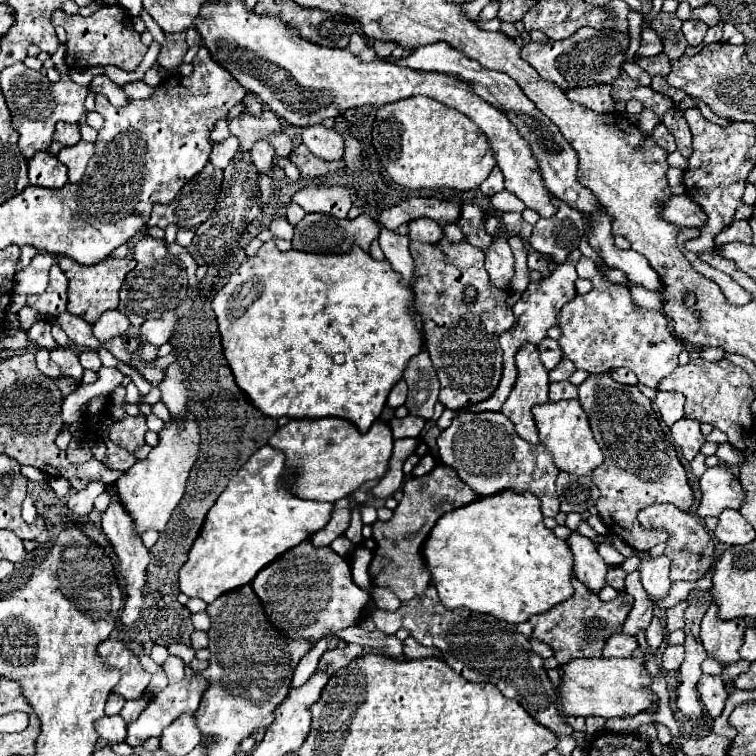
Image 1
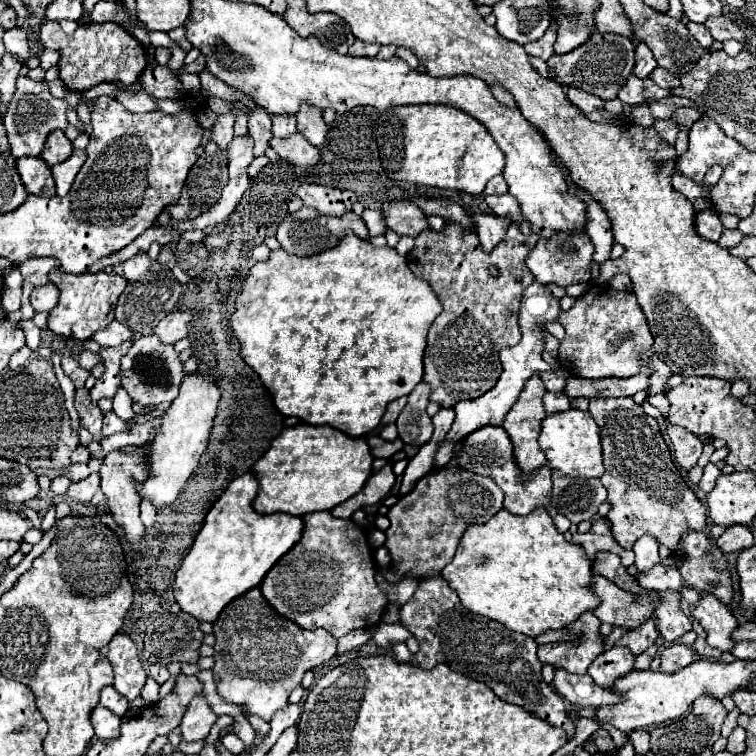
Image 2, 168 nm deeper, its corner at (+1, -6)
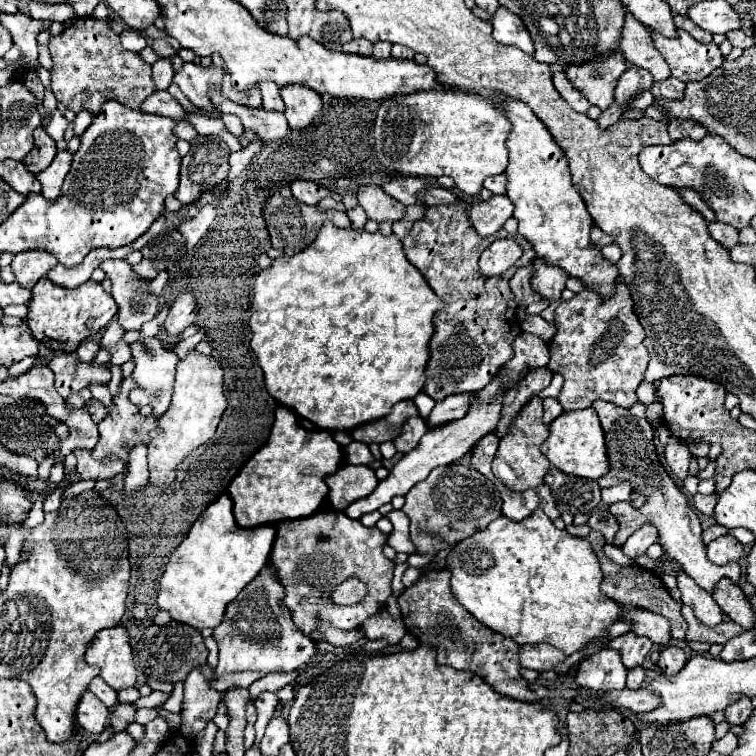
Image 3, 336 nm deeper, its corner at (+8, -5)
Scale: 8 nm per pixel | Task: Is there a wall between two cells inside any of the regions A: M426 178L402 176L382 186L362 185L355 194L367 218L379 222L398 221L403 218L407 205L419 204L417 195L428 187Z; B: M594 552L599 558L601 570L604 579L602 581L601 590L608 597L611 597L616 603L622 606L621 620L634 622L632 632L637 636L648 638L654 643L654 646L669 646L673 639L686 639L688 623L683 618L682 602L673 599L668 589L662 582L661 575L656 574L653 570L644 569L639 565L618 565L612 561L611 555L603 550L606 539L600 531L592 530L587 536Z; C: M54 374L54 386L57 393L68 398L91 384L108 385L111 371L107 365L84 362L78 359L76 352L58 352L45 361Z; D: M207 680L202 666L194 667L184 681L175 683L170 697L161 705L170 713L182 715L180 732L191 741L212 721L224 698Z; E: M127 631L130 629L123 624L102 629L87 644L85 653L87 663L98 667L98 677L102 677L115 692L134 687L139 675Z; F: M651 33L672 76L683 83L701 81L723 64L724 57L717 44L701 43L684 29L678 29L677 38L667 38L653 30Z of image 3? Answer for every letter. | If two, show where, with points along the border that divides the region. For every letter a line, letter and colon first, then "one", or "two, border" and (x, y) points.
A: two, border (380, 188), (393, 197), (406, 205)
B: two, border (622, 607), (651, 610), (661, 614), (668, 621), (670, 635), (673, 638)
C: one
D: two, border (184, 681), (183, 697), (180, 712)
E: one
F: one

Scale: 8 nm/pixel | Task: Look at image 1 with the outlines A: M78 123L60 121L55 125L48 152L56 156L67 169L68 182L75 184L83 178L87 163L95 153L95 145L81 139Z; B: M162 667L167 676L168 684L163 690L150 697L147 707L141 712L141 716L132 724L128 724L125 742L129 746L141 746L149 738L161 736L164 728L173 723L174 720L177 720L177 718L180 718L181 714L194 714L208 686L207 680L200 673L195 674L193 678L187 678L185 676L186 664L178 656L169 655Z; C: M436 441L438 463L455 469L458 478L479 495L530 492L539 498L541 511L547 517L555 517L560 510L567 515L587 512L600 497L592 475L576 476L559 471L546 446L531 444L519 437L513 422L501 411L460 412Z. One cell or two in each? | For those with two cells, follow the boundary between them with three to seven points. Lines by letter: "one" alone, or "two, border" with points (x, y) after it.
A: two, border (81, 140), (79, 139), (72, 145), (64, 146), (56, 157)
B: one
C: two, border (560, 471), (555, 478), (555, 492), (560, 509)

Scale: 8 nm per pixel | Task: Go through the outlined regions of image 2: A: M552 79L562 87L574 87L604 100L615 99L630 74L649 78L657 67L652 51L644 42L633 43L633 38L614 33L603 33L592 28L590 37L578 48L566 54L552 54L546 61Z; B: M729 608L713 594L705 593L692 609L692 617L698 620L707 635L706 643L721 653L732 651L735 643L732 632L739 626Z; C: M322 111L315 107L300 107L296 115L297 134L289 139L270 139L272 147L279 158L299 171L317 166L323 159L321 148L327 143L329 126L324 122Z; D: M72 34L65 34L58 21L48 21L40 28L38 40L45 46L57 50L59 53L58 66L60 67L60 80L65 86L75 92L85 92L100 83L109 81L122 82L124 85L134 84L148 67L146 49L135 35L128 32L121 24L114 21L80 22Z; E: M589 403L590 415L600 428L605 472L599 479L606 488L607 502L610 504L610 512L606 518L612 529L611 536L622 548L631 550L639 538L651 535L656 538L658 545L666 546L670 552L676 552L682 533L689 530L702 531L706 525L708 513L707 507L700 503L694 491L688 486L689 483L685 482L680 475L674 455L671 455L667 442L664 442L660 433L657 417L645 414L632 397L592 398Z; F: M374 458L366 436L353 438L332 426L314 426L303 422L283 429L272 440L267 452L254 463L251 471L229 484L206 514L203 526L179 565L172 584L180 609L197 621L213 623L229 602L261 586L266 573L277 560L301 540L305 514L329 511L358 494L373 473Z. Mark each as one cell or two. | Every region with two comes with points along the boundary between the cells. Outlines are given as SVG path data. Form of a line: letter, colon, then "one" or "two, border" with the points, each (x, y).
A: two, border (635, 43), (634, 58), (632, 73)
B: one
C: two, border (297, 133), (309, 142), (320, 148)
D: one
E: one
F: two, border (251, 470), (259, 480), (259, 490), (252, 504), (257, 511), (284, 511), (302, 517)

